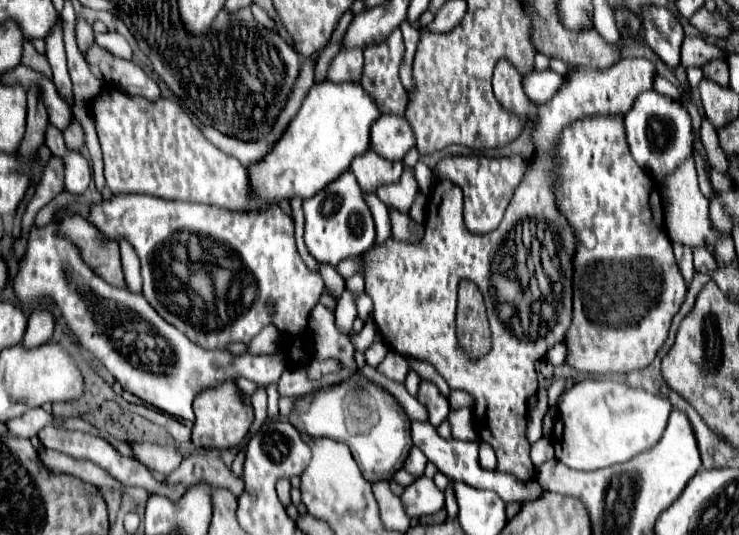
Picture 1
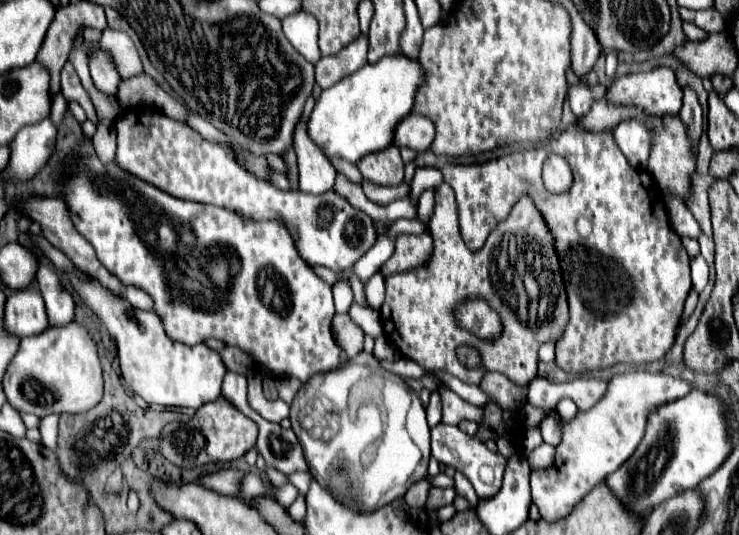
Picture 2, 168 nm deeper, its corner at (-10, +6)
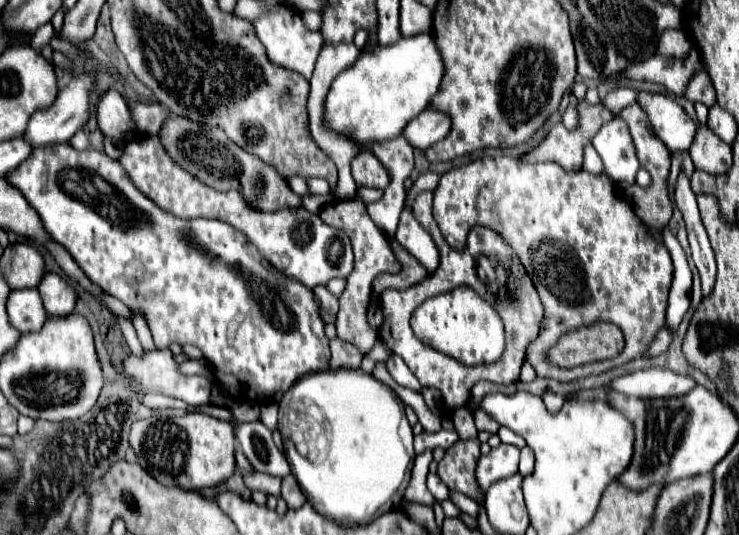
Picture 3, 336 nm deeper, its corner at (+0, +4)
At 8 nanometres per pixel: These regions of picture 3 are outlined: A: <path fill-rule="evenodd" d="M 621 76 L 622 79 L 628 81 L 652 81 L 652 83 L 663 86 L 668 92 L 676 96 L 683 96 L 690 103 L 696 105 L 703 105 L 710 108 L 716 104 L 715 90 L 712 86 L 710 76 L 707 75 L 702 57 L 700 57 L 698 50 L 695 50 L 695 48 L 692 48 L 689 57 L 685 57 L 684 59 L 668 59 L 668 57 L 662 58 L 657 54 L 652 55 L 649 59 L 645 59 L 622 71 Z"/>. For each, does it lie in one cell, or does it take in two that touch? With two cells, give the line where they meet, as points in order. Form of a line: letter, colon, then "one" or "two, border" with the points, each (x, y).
A: two, border (704, 70), (697, 70), (689, 78), (682, 92), (683, 95)

